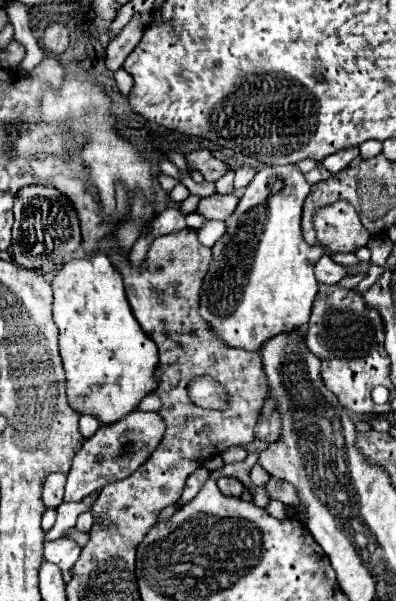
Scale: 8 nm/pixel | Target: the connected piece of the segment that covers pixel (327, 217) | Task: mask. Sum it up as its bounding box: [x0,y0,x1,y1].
[314,201,370,253]

